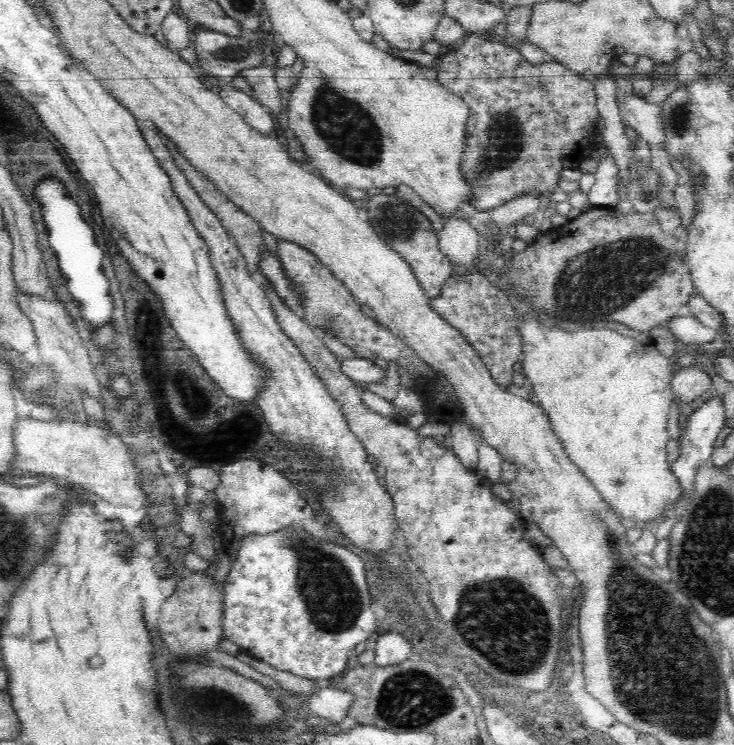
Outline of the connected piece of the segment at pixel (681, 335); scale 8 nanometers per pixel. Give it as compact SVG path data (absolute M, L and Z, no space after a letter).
M687 312L674 317L667 324L670 334L684 344L702 344L712 342L718 335L714 329L710 329L700 323L694 316Z

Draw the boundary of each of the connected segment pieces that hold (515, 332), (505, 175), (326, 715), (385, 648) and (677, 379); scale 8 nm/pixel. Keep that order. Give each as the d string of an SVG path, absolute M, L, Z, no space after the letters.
M479 272L454 275L444 282L440 297L430 299L432 309L452 327L463 332L476 355L480 356L491 377L502 388L510 386L514 364L523 359L519 320L507 294Z
M467 34L466 42L450 52L446 53L446 56L442 56L442 62L440 62L440 68L437 70L437 81L441 86L444 86L450 93L457 95L462 99L470 109L470 114L466 122L466 135L464 156L462 156L460 162L460 172L464 180L468 181L468 186L472 189L472 194L469 195L469 204L473 210L487 210L496 208L502 203L511 201L513 198L520 195L534 195L538 194L540 190L550 190L558 184L558 174L564 170L564 168L577 168L580 163L588 156L591 156L595 147L595 137L597 136L597 130L595 129L595 120L599 118L599 110L597 107L597 95L593 84L586 78L582 78L580 75L572 72L563 63L551 61L550 64L542 64L542 66L532 66L524 60L524 56L520 52L516 52L516 49L500 44L500 40L484 40L482 36L476 36L476 34Z
M326 684L309 695L305 709L307 709L307 713L339 724L348 715L349 706L354 699L351 692L336 690L335 687Z
M398 632L380 635L376 640L373 651L375 657L372 664L379 667L387 667L400 664L411 653L410 640L404 640Z
M694 366L682 368L671 380L671 389L678 404L695 405L712 391L711 378Z

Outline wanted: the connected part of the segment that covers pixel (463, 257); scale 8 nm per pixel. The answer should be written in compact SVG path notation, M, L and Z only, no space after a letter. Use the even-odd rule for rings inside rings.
M446 218L438 239L439 249L452 263L474 270L475 260L479 259L478 231L470 225L468 219Z

